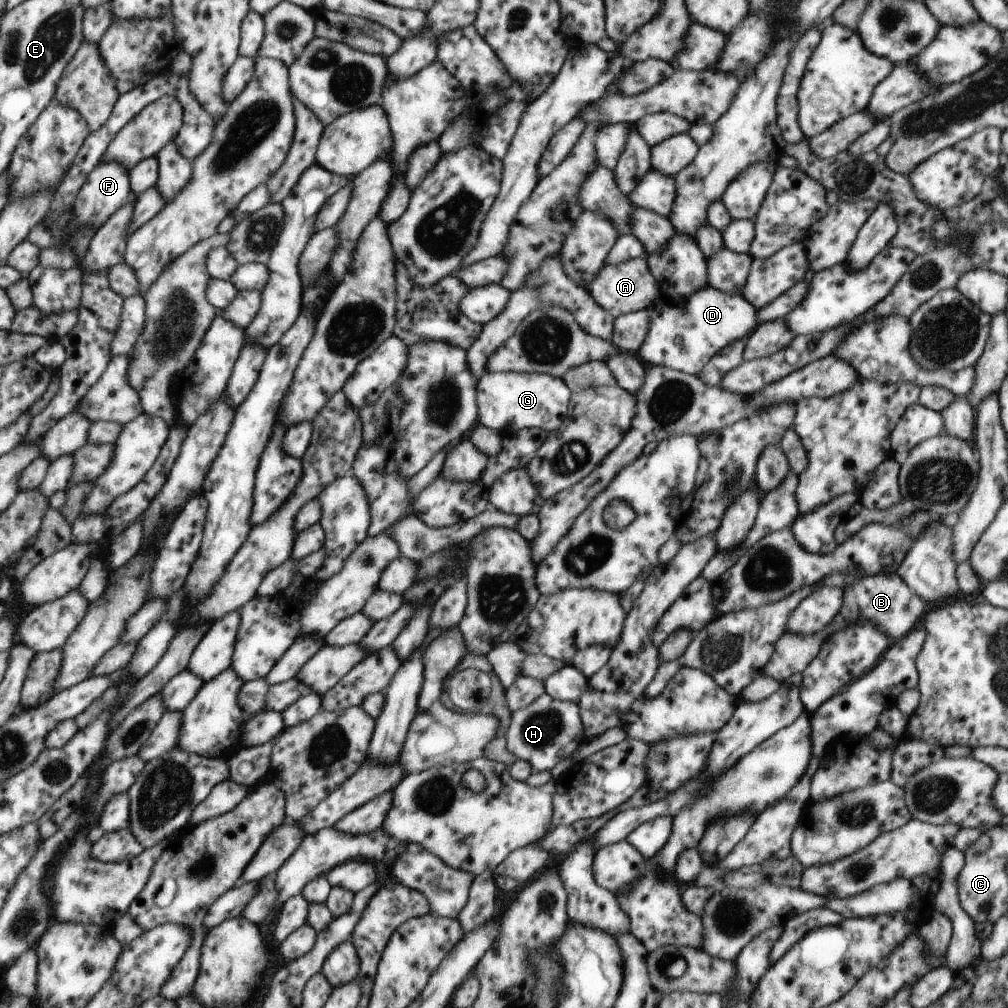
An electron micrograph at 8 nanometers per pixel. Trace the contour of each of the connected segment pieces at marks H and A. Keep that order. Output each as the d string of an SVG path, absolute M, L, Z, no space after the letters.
M542 693L532 704L512 712L507 738L507 749L531 764L534 771L550 771L560 760L572 756L585 740L580 709L574 701L559 701Z
M638 257L620 265L608 265L601 268L599 275L591 281L588 292L606 312L614 318L636 311L646 310L661 300L662 294L657 280L651 275L646 257Z

